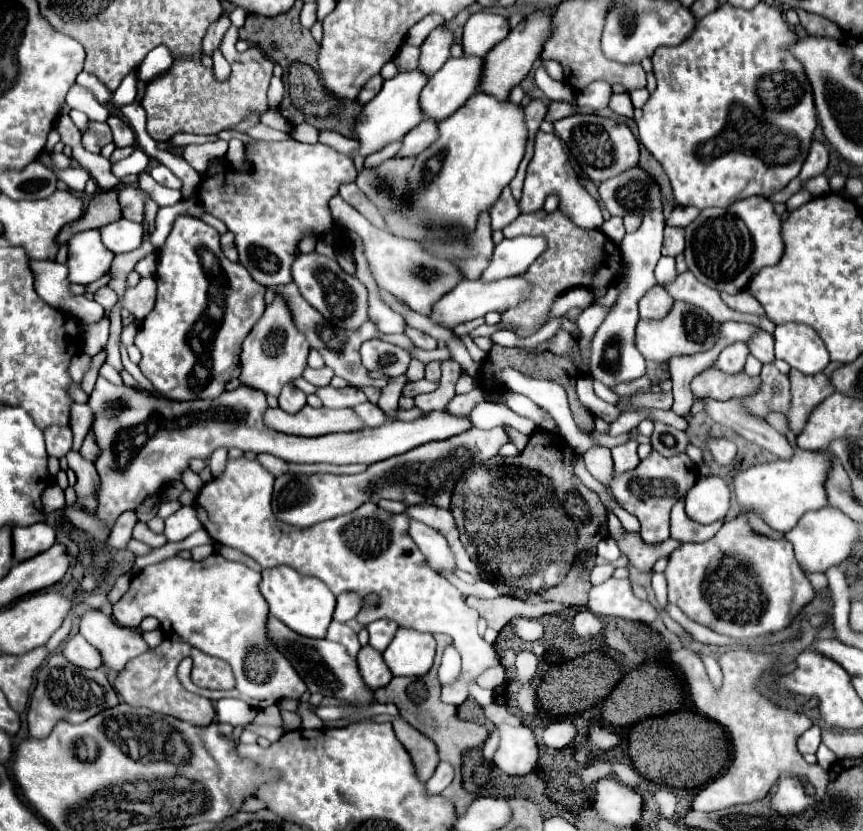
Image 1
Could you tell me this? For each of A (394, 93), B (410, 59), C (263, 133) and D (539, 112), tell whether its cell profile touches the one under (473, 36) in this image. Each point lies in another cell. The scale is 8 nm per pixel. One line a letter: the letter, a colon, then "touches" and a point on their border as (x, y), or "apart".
A: apart
B: apart
C: apart
D: apart

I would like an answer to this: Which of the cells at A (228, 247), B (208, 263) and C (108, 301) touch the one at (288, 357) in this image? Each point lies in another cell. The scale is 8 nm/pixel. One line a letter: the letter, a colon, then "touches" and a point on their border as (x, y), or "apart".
A: apart
B: touches (244, 339)
C: apart

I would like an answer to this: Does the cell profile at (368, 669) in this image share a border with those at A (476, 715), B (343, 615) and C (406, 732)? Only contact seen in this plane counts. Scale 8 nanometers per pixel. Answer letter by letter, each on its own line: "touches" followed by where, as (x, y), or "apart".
A: apart
B: apart
C: apart

